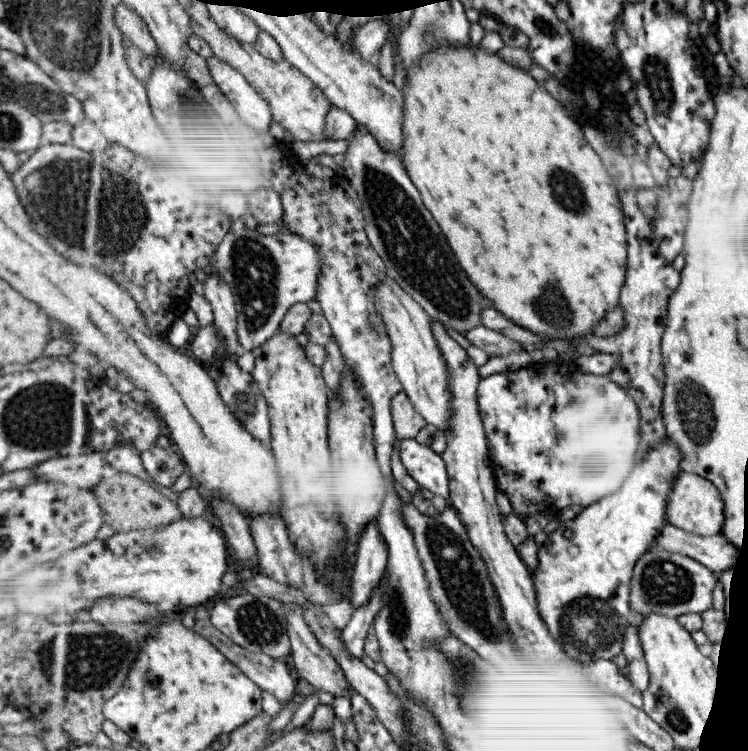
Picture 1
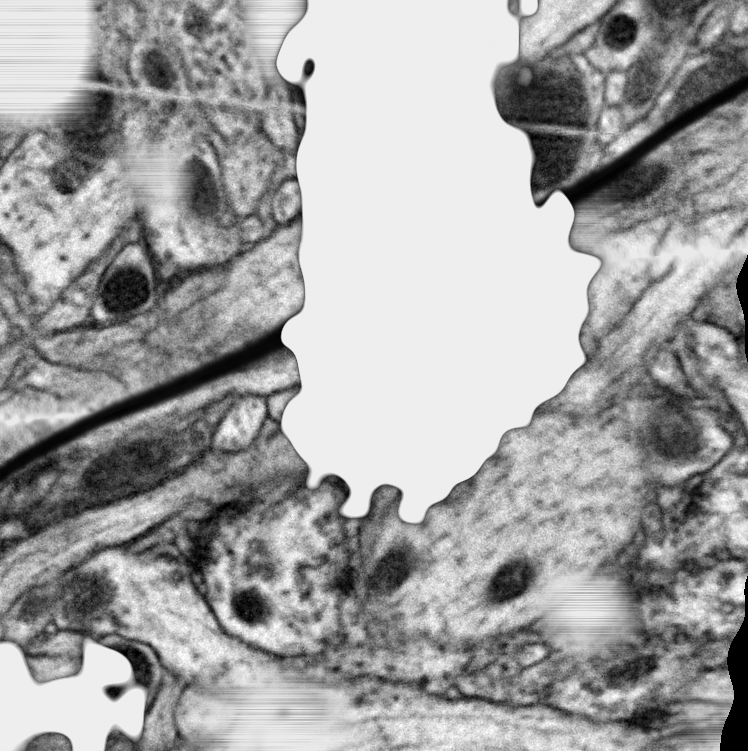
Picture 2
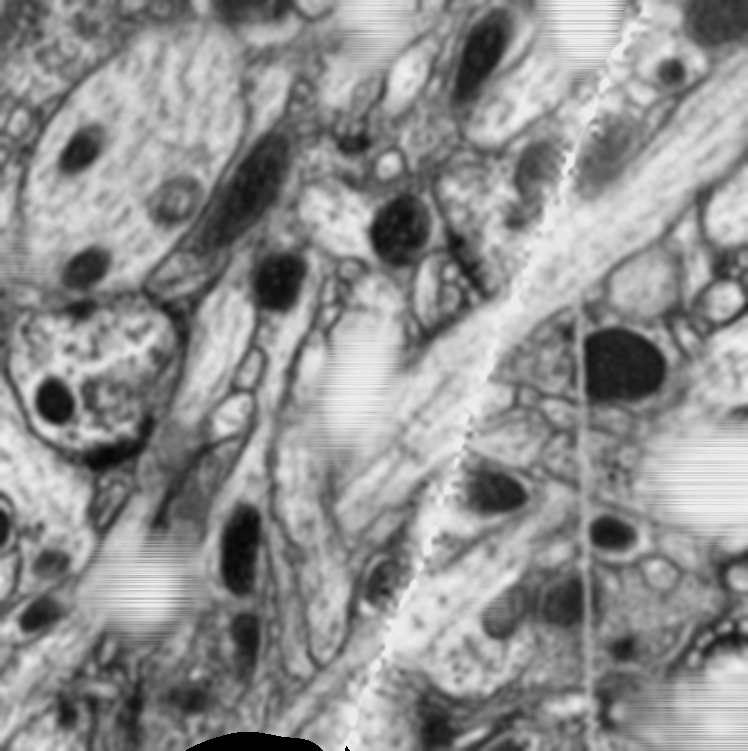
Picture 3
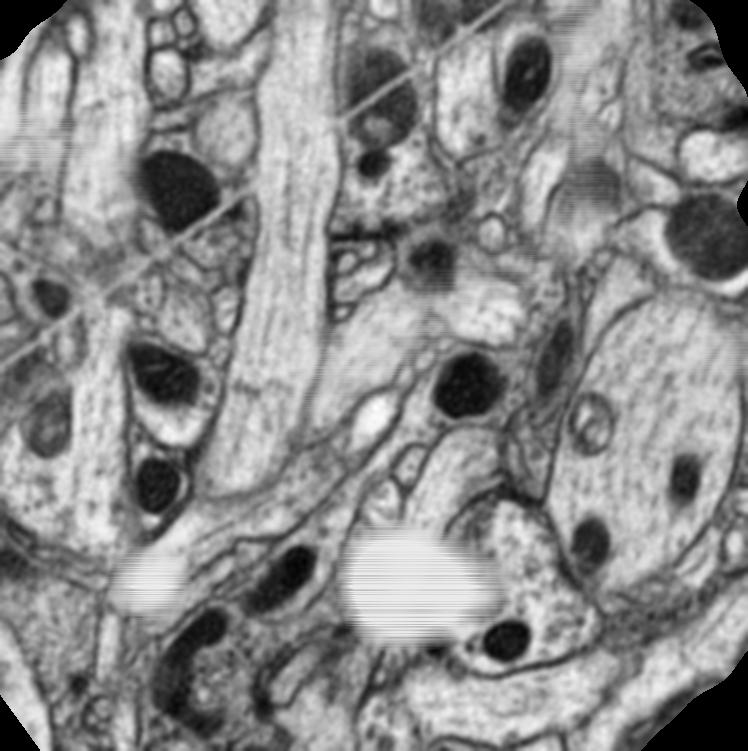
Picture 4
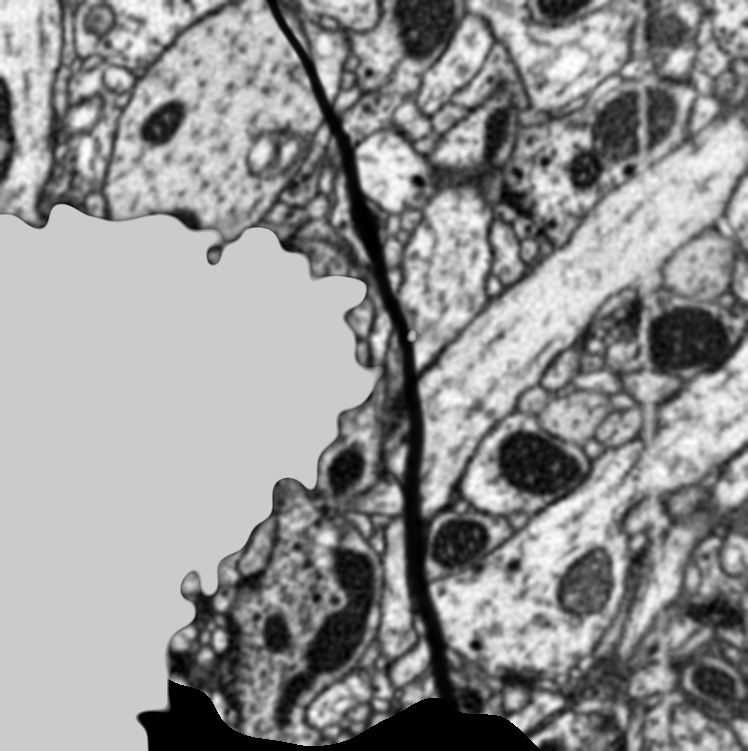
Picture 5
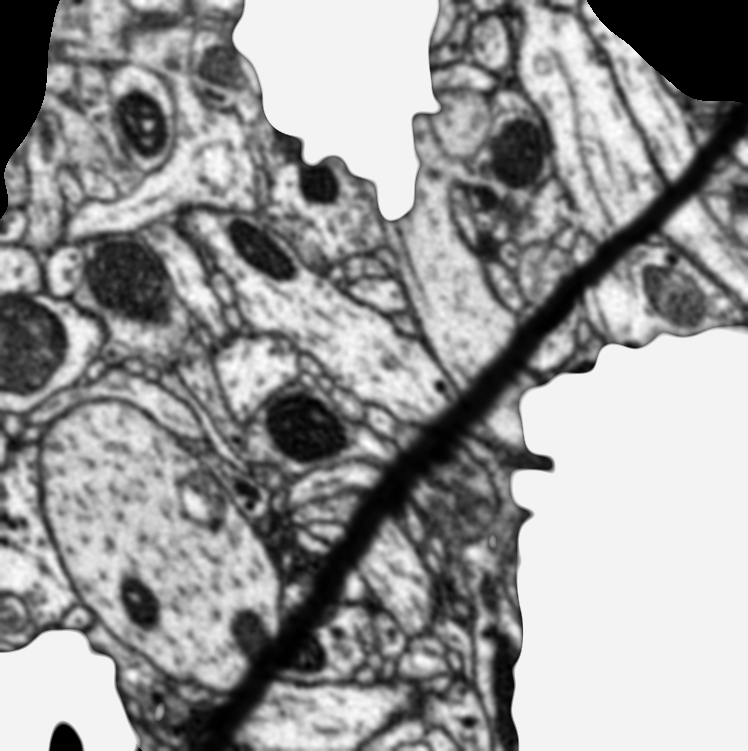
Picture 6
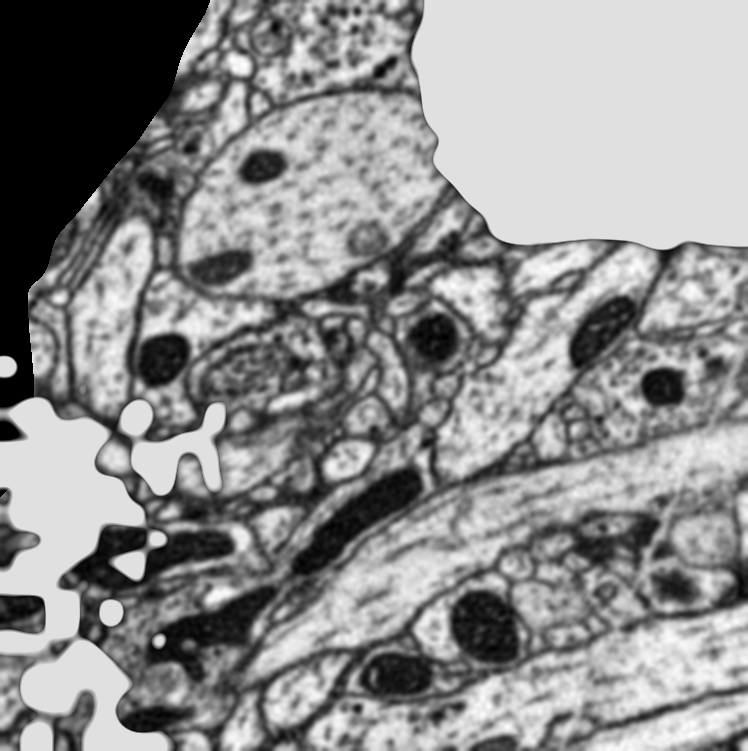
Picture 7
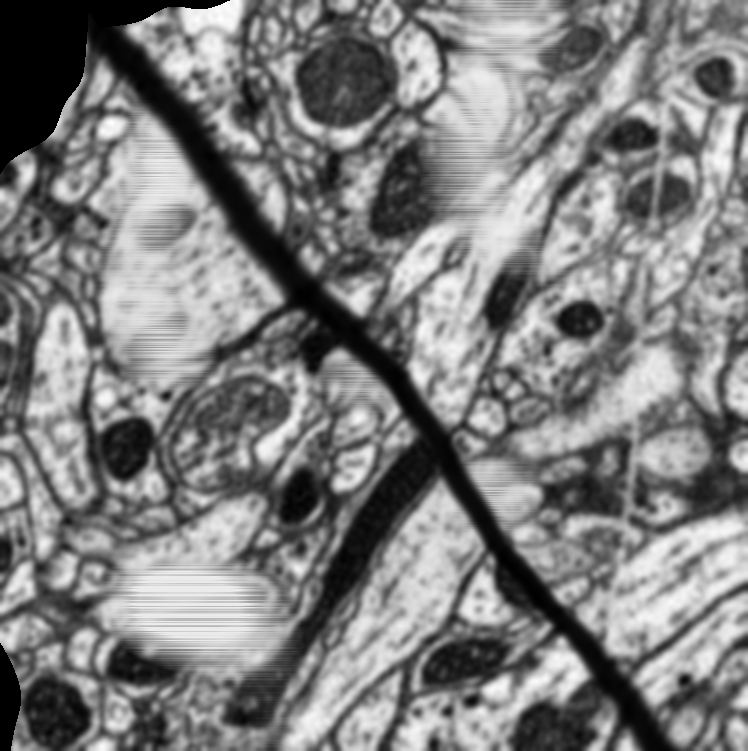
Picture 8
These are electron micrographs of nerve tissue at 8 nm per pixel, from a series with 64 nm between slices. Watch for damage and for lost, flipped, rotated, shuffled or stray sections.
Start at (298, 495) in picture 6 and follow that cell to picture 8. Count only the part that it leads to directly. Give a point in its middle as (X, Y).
(379, 390)

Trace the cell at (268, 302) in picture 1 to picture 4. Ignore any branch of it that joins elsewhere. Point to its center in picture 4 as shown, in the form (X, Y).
(474, 308)

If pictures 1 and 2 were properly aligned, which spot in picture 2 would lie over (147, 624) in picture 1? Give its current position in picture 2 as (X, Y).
(122, 177)

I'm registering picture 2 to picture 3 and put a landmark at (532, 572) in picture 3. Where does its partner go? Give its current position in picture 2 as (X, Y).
(117, 145)

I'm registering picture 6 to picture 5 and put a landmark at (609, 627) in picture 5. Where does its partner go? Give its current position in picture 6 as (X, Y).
(726, 300)

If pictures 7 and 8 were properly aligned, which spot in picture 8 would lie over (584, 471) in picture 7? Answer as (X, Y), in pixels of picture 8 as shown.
(534, 429)

